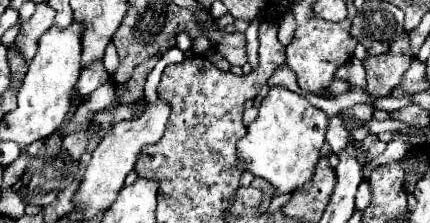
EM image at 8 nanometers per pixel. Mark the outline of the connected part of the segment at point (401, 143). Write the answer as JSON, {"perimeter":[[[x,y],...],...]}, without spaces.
{"perimeter":[[[398,133],[398,135],[394,135],[394,139],[388,143],[386,151],[384,151],[380,157],[372,159],[372,161],[370,161],[370,165],[366,165],[366,167],[362,169],[364,181],[368,181],[368,179],[370,179],[370,173],[372,173],[376,167],[382,167],[382,165],[386,165],[386,163],[390,163],[390,161],[404,159],[404,157],[406,157],[406,153],[408,153],[408,147],[410,147],[410,141],[408,141],[406,133]]]}

